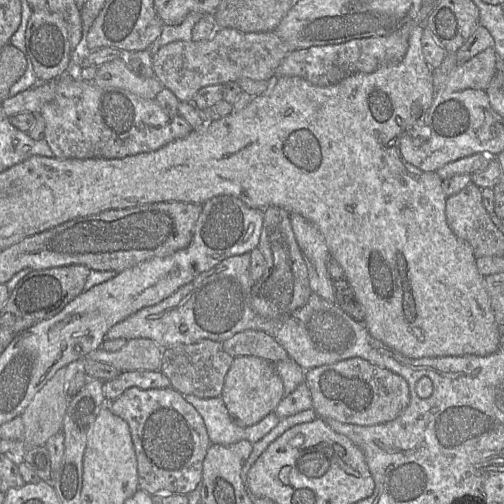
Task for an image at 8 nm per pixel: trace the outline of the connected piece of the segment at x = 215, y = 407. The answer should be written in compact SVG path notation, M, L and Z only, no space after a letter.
M183 395L183 397L203 418L211 444L227 446L241 440L253 444L268 434L280 420L272 412L258 423L243 428L232 421L220 396L209 399L201 399L193 395Z

